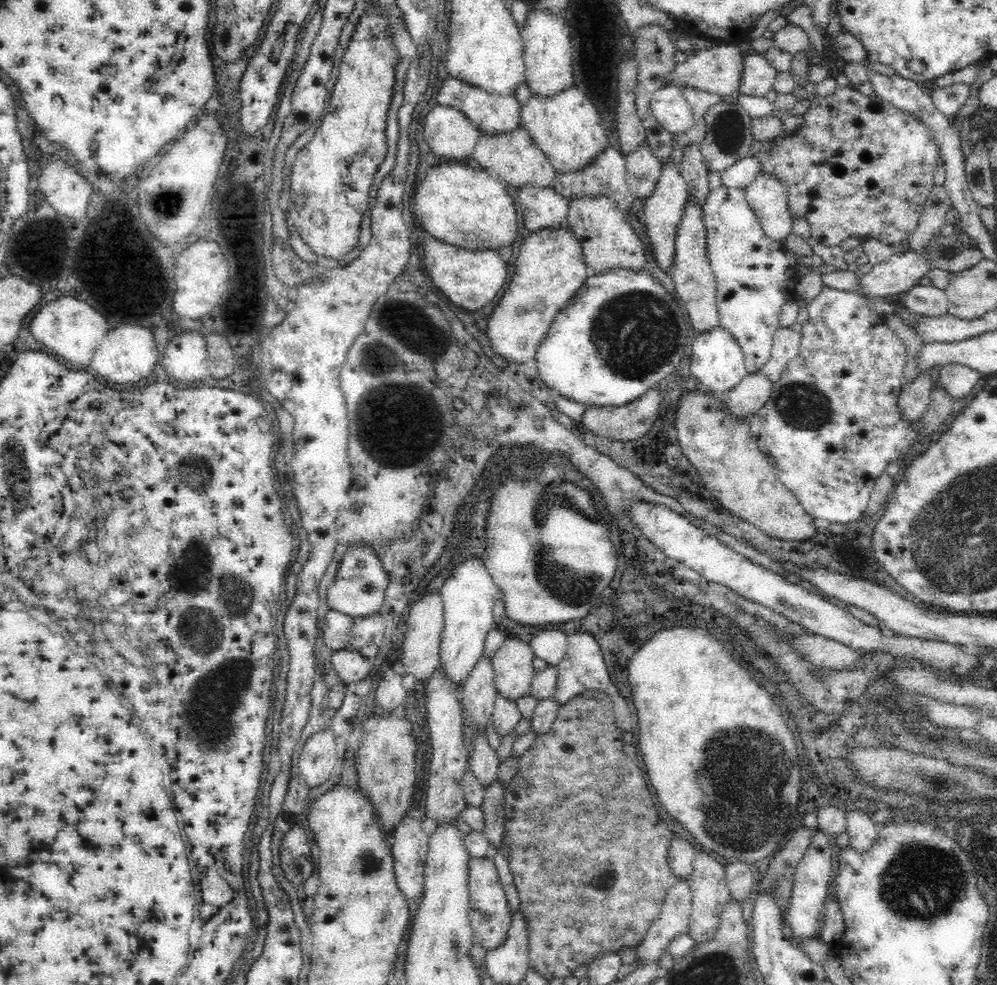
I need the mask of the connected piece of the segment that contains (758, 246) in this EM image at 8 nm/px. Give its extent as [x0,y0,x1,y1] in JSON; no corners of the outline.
[701,185,799,373]

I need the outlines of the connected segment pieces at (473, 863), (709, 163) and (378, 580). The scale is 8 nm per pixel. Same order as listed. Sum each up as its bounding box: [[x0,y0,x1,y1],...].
[[469,857,512,951],[700,101,756,172],[327,545,389,619]]

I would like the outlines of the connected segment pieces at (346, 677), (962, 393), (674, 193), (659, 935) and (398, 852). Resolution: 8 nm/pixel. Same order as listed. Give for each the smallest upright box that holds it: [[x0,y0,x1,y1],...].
[[331,647,375,685],[936,364,981,401],[644,158,689,270],[637,879,692,965],[391,815,429,900]]

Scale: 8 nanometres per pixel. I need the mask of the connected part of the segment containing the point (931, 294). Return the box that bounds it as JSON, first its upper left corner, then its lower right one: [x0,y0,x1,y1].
[903,283,948,317]

